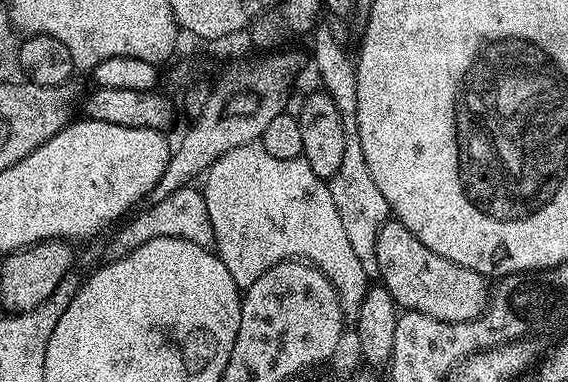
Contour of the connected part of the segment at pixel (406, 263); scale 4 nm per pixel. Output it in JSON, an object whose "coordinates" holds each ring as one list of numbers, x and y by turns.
{"coordinates":[[387,221,377,233,376,251,381,285,392,295,395,306,399,309,423,313,425,317,445,323,473,321,486,311,489,302,488,280,475,271,465,269,448,259,442,259,437,253,421,245,421,241,417,241,417,237,413,237,413,233,409,233,409,229,402,227,398,221]]}

